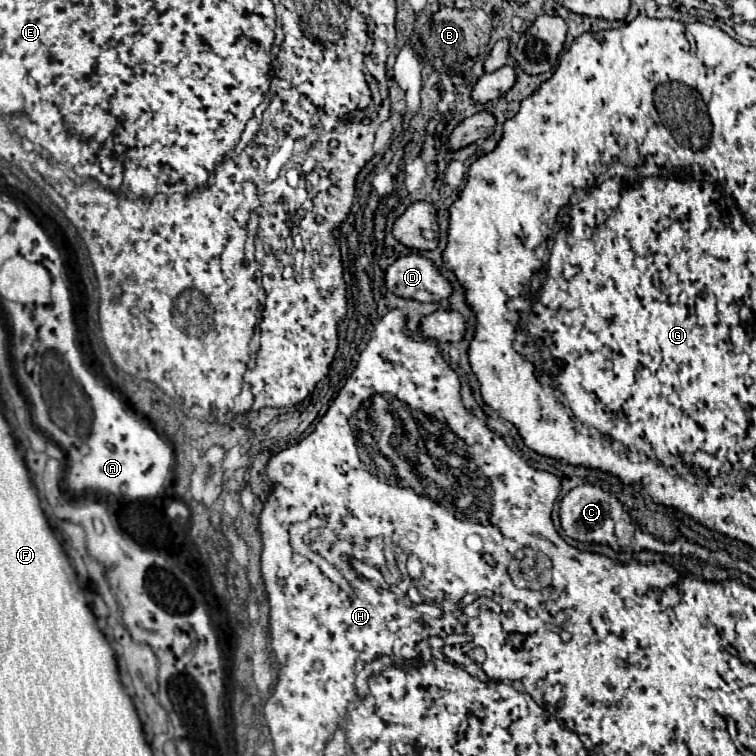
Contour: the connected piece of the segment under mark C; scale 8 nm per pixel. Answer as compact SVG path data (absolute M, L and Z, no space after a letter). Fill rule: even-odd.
M578 486L572 488L558 504L558 516L560 516L560 526L564 534L576 542L596 542L596 544L606 544L616 550L616 538L614 538L614 526L616 522L622 520L622 516L628 516L622 504L608 492L604 492L598 486Z

